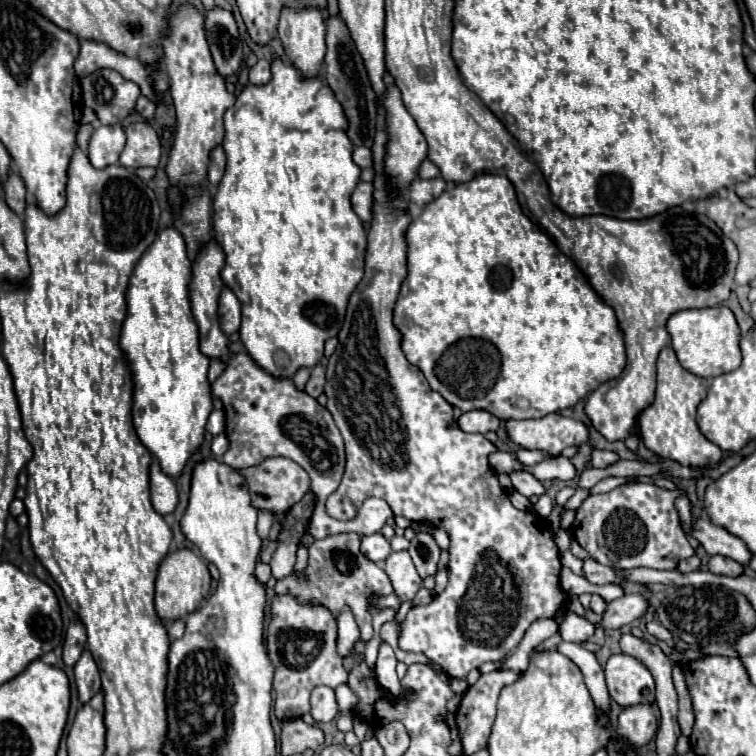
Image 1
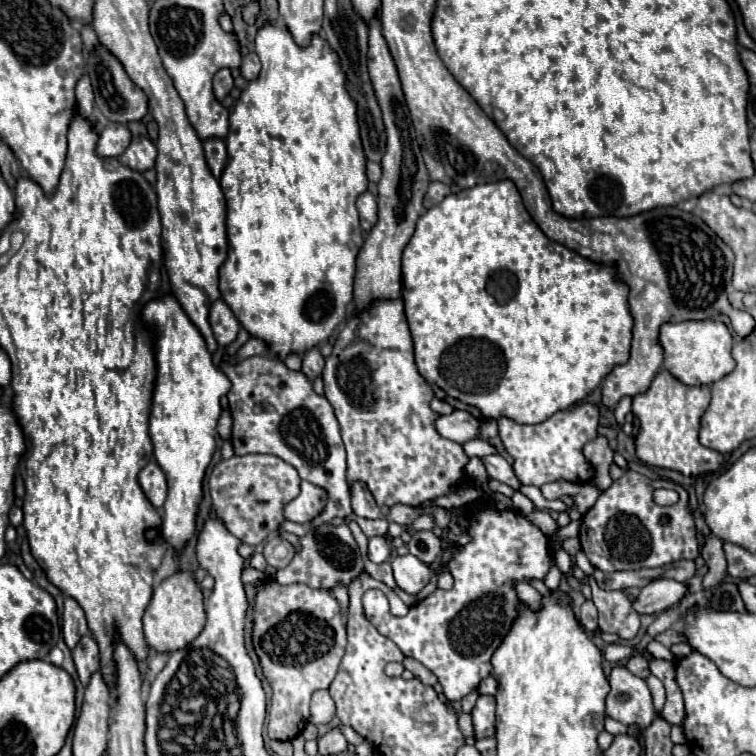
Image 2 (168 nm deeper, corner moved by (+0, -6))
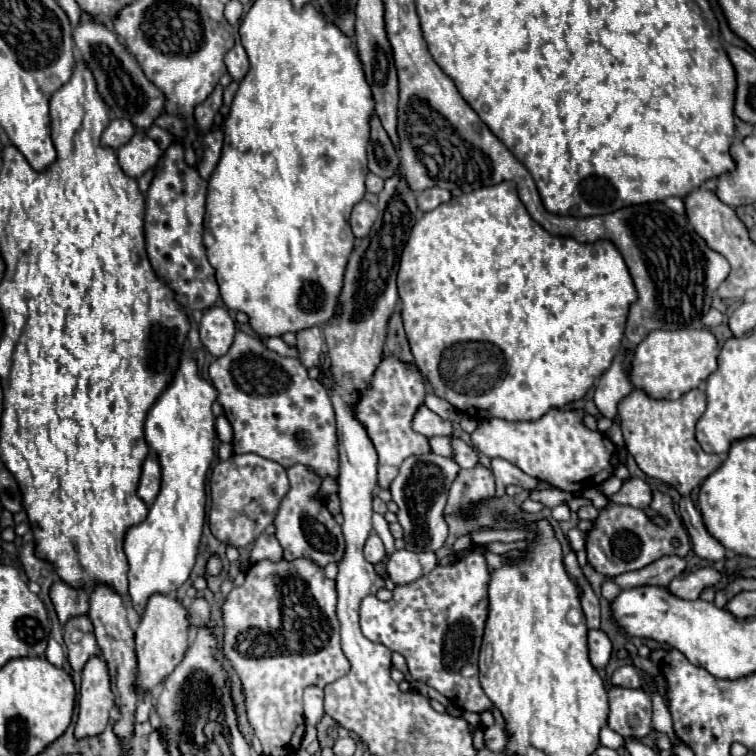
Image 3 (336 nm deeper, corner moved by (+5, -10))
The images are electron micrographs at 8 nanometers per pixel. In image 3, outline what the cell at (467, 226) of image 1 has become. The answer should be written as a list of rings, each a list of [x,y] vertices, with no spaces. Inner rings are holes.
[[[501,182],[495,186],[473,190],[459,198],[451,198],[431,212],[425,212],[423,218],[413,226],[411,236],[403,248],[397,284],[407,340],[419,370],[429,378],[437,396],[449,400],[457,410],[469,414],[475,420],[537,420],[551,408],[561,408],[573,400],[583,398],[585,392],[595,384],[595,380],[611,366],[611,360],[619,352],[629,306],[637,300],[637,290],[633,286],[631,274],[613,242],[599,240],[593,244],[581,244],[569,236],[555,236],[547,232],[529,216],[527,208],[517,196],[517,184],[513,182]]]

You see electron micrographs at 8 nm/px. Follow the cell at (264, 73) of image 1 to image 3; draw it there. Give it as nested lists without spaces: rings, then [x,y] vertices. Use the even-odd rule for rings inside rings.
[[[235,44],[225,54],[225,64],[227,64],[227,72],[231,74],[231,78],[239,82],[247,74],[247,70],[249,70],[249,58],[245,54],[245,48],[241,44]]]

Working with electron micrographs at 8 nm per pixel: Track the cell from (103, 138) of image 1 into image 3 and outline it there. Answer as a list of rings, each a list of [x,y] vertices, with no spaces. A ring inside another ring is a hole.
[[[113,120],[103,136],[101,136],[101,144],[103,146],[111,146],[111,148],[121,148],[123,144],[127,144],[131,140],[131,136],[135,134],[135,126],[129,124],[129,120]]]

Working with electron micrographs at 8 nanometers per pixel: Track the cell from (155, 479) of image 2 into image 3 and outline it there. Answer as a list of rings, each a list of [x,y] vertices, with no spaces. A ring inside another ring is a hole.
[[[149,452],[149,456],[145,458],[145,464],[143,464],[143,474],[141,474],[137,494],[139,494],[139,498],[143,498],[143,502],[147,506],[151,506],[155,496],[159,494],[159,486],[161,486],[161,466],[159,466],[157,454]]]

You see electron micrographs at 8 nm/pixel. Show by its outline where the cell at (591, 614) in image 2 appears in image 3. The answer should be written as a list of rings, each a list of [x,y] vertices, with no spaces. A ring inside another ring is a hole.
[[[589,630],[589,660],[597,670],[607,666],[611,652],[613,652],[613,646],[607,634],[601,630]]]

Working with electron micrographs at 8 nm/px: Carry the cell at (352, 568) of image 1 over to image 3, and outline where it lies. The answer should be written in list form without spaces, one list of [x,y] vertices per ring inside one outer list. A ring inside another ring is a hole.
[[[293,464],[291,468],[287,468],[287,476],[289,476],[291,488],[283,496],[279,504],[279,514],[275,516],[275,522],[273,522],[277,528],[275,536],[283,546],[285,560],[311,558],[311,560],[317,560],[321,568],[325,568],[329,562],[339,562],[343,558],[345,540],[341,534],[341,526],[335,522],[325,502],[319,498],[319,486],[323,478],[303,464]]]

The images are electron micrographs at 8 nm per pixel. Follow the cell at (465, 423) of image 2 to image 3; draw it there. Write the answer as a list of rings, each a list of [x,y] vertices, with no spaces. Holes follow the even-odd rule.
[[[421,404],[421,408],[417,408],[417,412],[413,414],[413,422],[411,422],[413,430],[431,438],[431,436],[451,436],[451,422],[443,420],[441,416],[437,416],[435,412],[431,412],[425,404]]]

